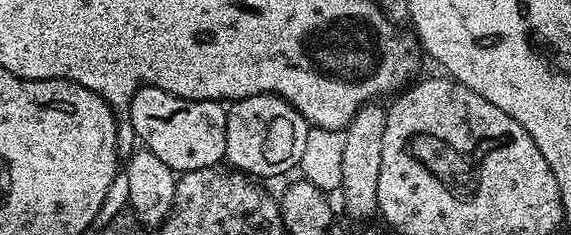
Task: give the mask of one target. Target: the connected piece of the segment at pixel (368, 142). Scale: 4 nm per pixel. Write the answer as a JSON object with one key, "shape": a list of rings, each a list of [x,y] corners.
{"shape":[[[381,102],[367,103],[344,128],[340,153],[340,196],[346,202],[346,211],[354,219],[375,218],[378,209],[376,185],[380,185],[380,156],[384,149],[384,125],[386,107]]]}

